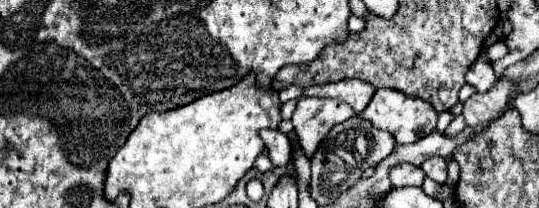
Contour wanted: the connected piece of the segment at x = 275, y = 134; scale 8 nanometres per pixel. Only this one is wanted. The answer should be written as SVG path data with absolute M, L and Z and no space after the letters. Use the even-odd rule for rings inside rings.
M265 128L265 130L259 130L259 138L265 142L269 150L269 160L275 166L285 166L291 160L291 142L287 134L273 128Z

